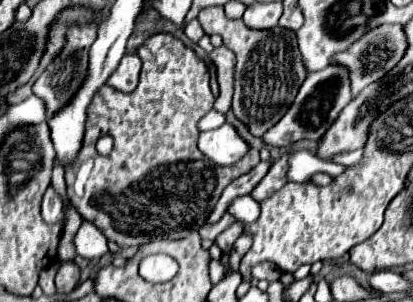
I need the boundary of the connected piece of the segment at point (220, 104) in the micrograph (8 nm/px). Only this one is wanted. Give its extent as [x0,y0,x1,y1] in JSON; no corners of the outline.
[210,46,236,114]

